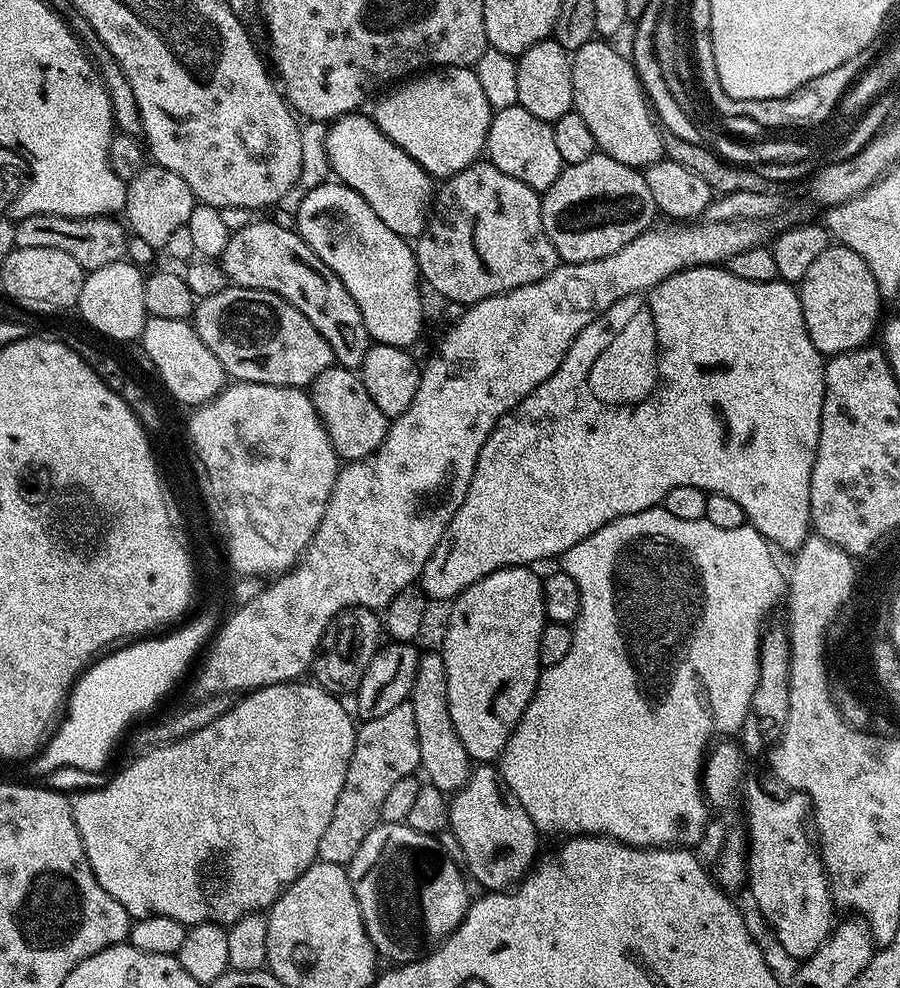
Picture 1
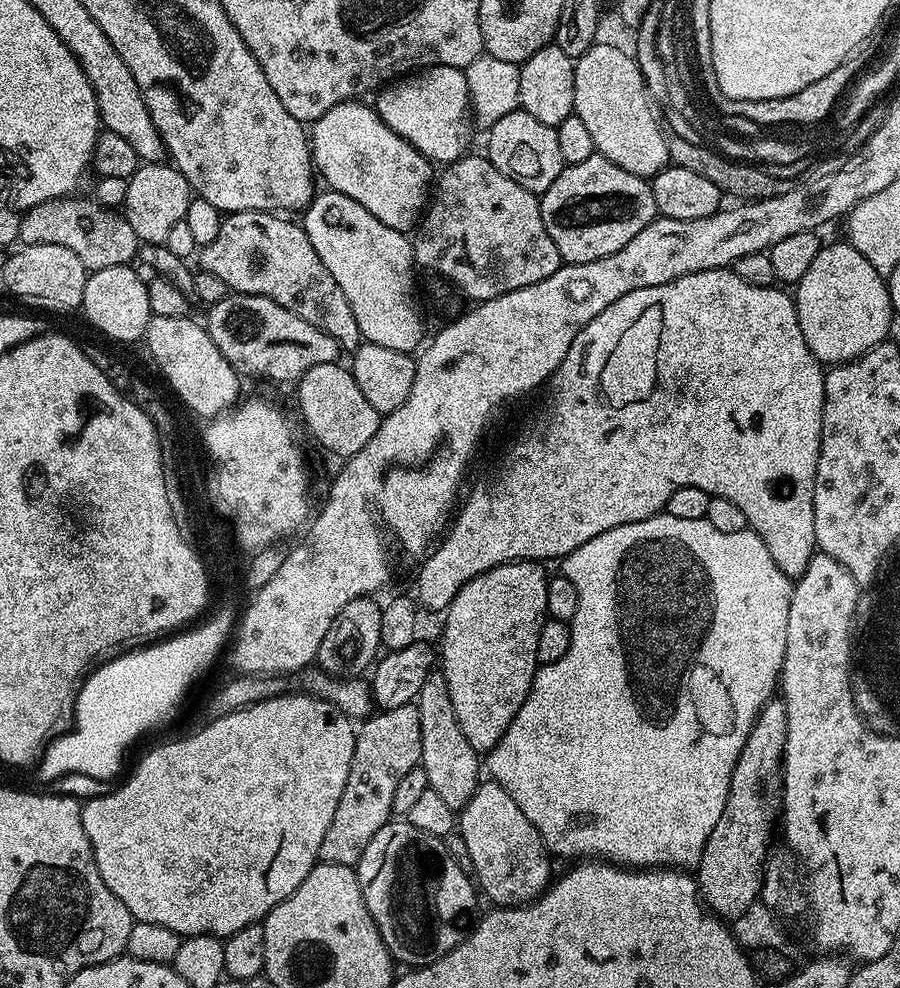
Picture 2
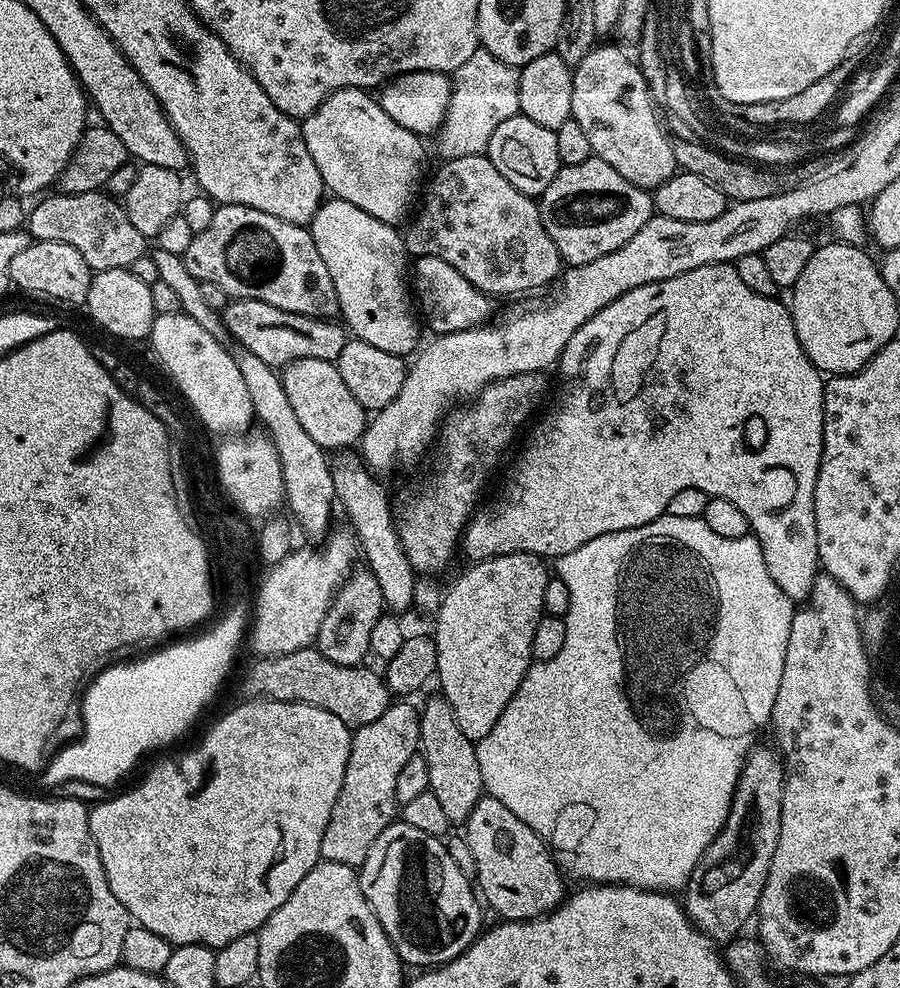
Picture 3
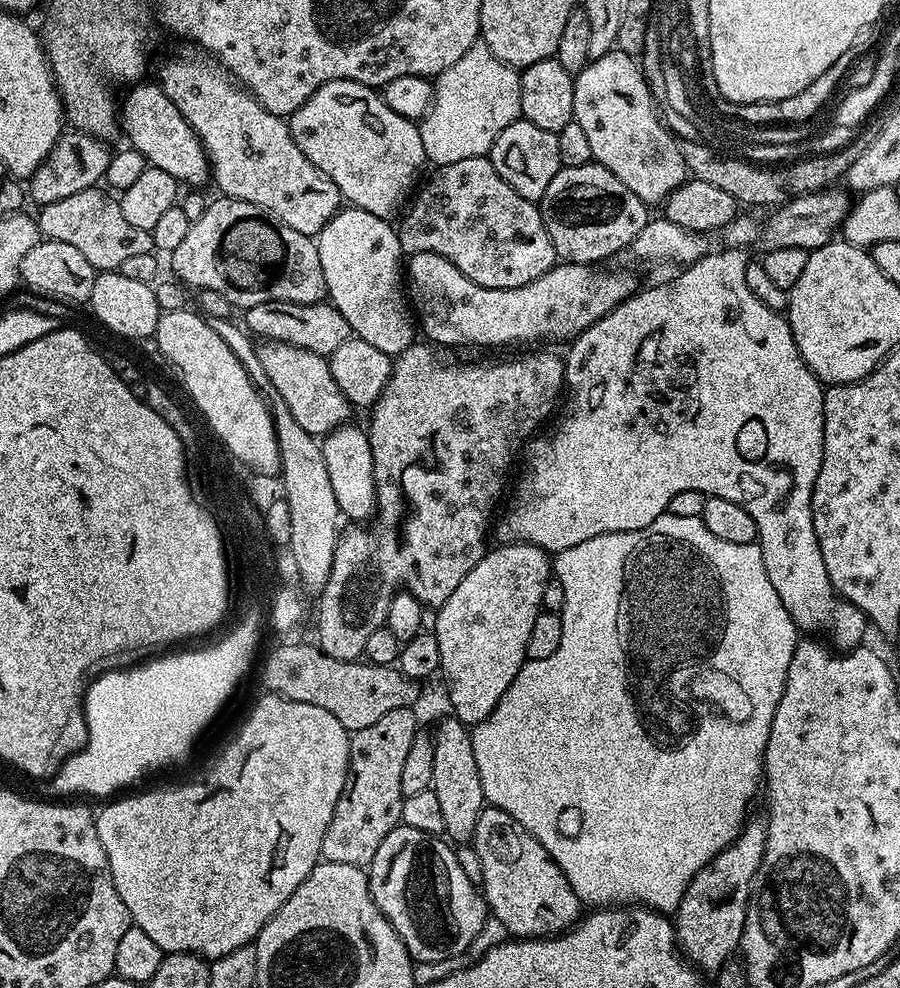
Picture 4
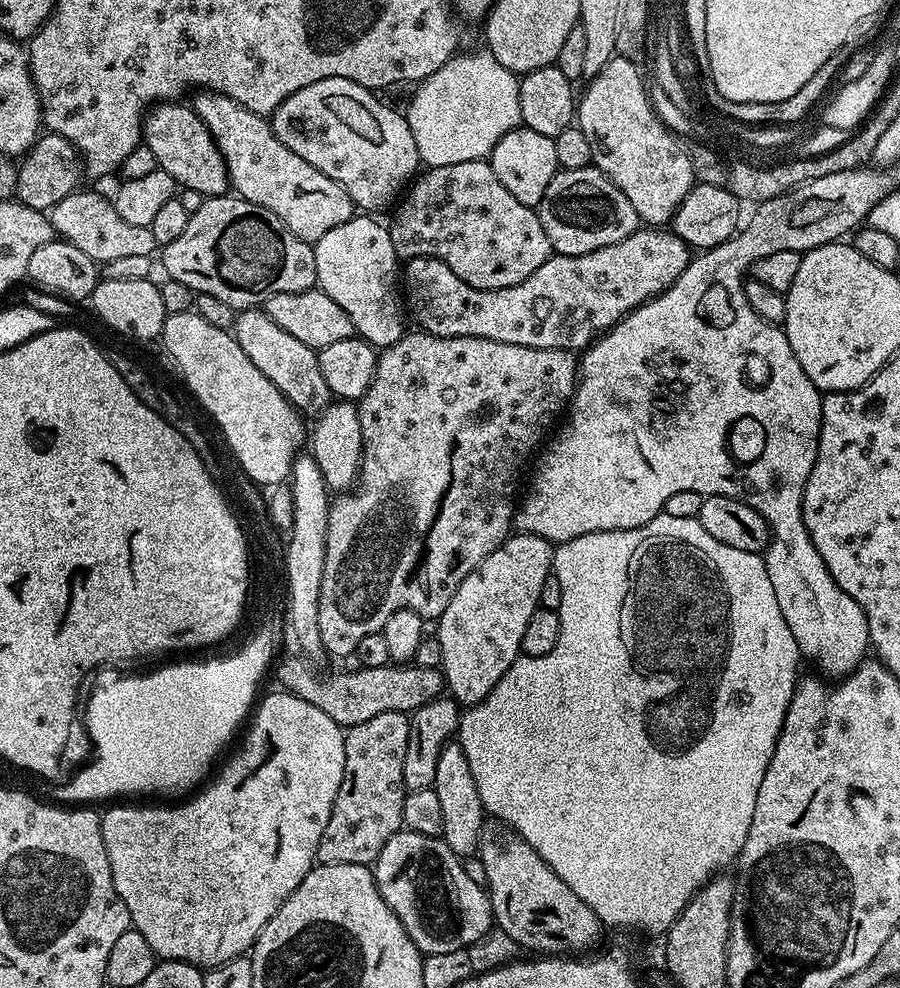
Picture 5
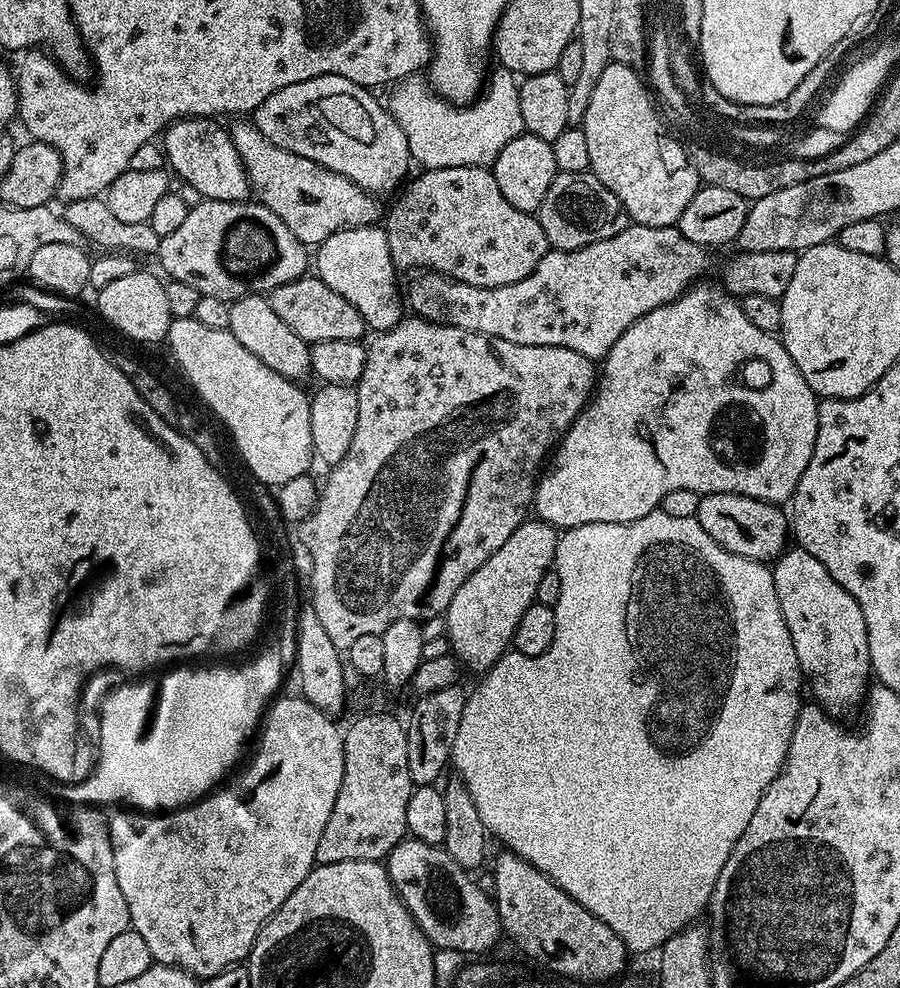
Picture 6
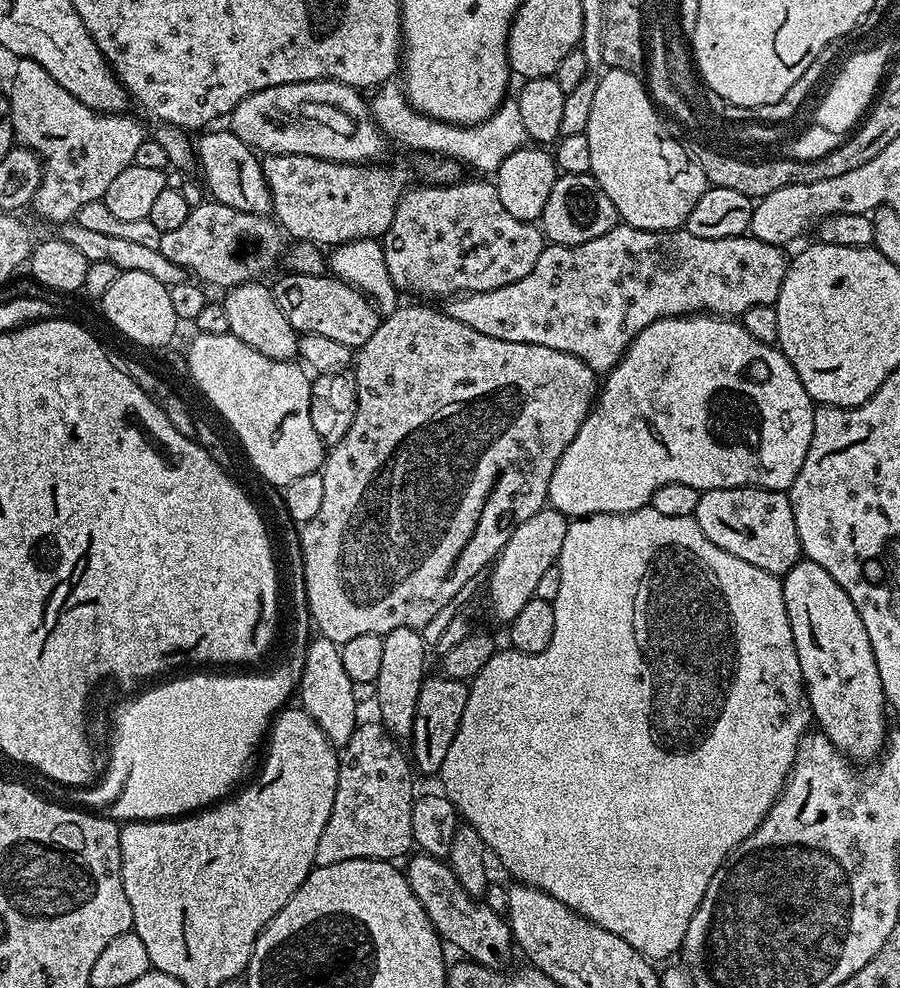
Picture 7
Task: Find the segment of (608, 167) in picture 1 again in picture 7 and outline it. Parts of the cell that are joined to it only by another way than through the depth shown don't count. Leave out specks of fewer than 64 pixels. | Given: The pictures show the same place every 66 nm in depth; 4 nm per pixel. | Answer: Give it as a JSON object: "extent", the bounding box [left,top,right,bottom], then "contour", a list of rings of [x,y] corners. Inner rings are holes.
{"extent":[538,174,618,244],"contour":[[[591,174],[557,175],[554,190],[550,190],[550,198],[546,198],[546,210],[542,210],[538,224],[545,237],[553,244],[581,244],[590,242],[590,238],[602,238],[618,223],[614,210],[614,202],[598,186]]]}

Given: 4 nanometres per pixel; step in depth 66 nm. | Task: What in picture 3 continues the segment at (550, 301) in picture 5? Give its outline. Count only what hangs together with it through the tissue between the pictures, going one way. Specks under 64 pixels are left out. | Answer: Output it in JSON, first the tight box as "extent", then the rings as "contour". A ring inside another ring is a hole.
{"extent":[410,257,493,336],"contour":[[[415,257],[410,268],[410,284],[414,289],[419,315],[427,327],[429,324],[433,328],[433,333],[445,336],[458,330],[478,328],[493,319],[493,297],[466,282],[466,278],[462,278],[462,274],[458,274],[458,270],[450,266],[450,262],[442,262],[442,258]]]}

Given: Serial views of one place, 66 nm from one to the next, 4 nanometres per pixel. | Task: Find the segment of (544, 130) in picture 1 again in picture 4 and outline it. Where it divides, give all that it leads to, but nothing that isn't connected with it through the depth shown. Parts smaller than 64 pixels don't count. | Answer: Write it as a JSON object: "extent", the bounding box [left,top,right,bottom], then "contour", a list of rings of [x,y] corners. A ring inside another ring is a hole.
{"extent":[490,119,561,202],"contour":[[[526,119],[515,120],[494,142],[490,153],[490,159],[494,170],[522,194],[522,198],[533,202],[539,202],[546,194],[546,186],[554,182],[554,178],[560,173],[561,163],[558,158],[558,138],[555,132],[541,130],[534,126],[534,122]]]}

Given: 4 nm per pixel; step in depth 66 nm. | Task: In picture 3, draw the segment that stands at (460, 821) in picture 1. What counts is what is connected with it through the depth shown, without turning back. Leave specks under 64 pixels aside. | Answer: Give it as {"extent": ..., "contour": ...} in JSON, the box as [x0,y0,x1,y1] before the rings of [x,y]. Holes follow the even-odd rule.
{"extent":[466,794,566,920],"contour":[[[487,794],[481,796],[466,822],[467,828],[466,839],[470,851],[474,853],[474,859],[478,862],[478,878],[475,883],[482,893],[483,903],[487,907],[489,904],[500,915],[497,917],[504,920],[533,920],[552,912],[562,903],[566,896],[565,877],[548,845],[544,843],[541,836],[534,834],[534,830],[530,830],[530,826],[526,826],[526,822],[522,822],[522,818],[516,817],[506,806],[502,806],[498,798]]]}

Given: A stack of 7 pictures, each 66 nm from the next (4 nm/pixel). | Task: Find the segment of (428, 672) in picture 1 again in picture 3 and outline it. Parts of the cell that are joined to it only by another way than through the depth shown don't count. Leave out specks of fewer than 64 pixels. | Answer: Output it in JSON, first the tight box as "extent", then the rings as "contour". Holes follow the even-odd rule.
{"extent":[420,694,485,825],"contour":[[[435,694],[425,702],[420,714],[420,747],[426,770],[430,770],[428,791],[437,796],[442,805],[449,825],[463,825],[470,818],[474,806],[480,797],[485,795],[482,782],[482,770],[478,770],[478,754],[476,745],[466,734],[462,734],[462,726],[458,726],[458,718],[454,718],[454,710],[443,694]]]}

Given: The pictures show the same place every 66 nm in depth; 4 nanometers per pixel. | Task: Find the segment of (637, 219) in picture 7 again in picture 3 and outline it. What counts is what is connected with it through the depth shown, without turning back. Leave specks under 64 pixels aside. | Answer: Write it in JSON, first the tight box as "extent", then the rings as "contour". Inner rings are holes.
{"extent":[572,46,678,190],"contour":[[[597,46],[593,48],[590,54],[586,54],[586,58],[582,58],[580,64],[575,65],[572,73],[572,119],[576,120],[578,126],[582,126],[582,131],[588,135],[593,157],[602,162],[610,162],[610,166],[614,166],[614,170],[618,170],[618,174],[622,174],[622,178],[626,178],[626,182],[634,182],[634,186],[649,190],[654,190],[659,184],[675,176],[678,171],[676,159],[674,158],[674,150],[672,149],[672,140],[666,131],[665,125],[663,123],[660,125],[660,120],[656,117],[656,109],[658,109],[657,105],[654,103],[652,95],[648,90],[647,82],[644,81],[639,63],[633,57],[631,60],[622,49]]]}

